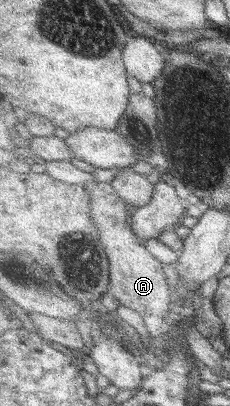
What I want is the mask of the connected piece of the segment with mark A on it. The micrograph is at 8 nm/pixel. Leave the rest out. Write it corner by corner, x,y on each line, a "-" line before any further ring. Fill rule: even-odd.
96,180
85,187
92,195
92,218
100,229
101,239
110,255
110,293
114,294
122,305
134,309
144,318
151,331
149,335
155,335
160,341
157,342
159,347
155,348
163,351
163,337
169,331
173,316
169,305
174,302
174,297
171,297
174,284
167,278
165,264
139,240
131,220
133,207
118,194
112,182
101,183

